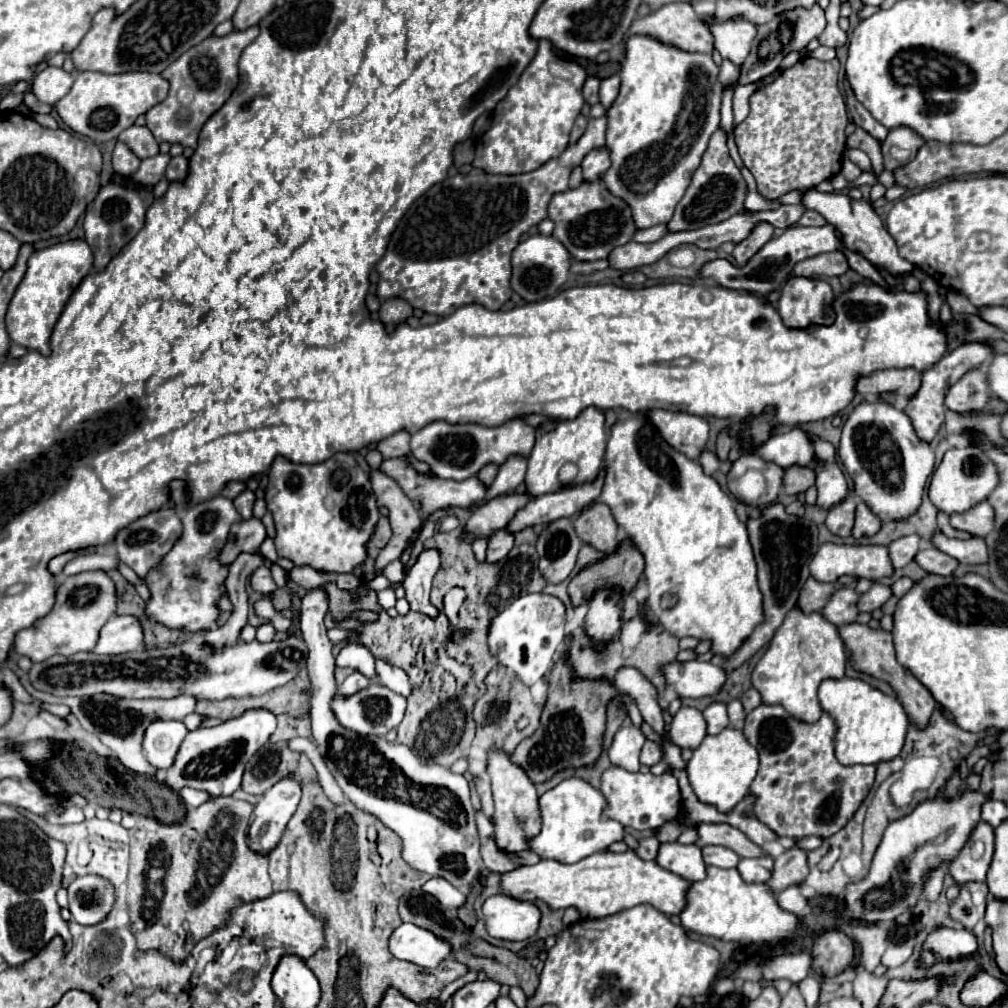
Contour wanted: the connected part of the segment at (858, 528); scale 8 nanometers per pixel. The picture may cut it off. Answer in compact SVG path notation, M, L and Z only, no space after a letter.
M858 502L858 508L856 508L856 524L854 524L854 530L852 530L852 536L854 538L864 538L864 536L874 536L878 530L882 528L882 520L872 514L872 510L868 508L866 502Z

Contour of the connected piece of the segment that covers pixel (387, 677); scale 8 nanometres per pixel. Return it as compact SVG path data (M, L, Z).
M378 660L376 672L378 672L378 682L384 684L386 688L390 688L396 694L402 694L406 698L408 698L408 694L412 694L412 684L410 684L410 678L404 670L394 668L394 666L386 664L384 660Z

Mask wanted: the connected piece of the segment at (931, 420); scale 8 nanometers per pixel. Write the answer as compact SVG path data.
M966 342L962 346L958 346L954 352L946 354L944 358L940 358L940 362L936 362L936 366L932 366L932 370L926 370L922 374L922 386L920 386L920 392L906 404L904 412L910 416L912 420L912 426L916 428L916 434L922 442L932 442L940 424L944 422L944 412L946 412L946 406L944 406L944 398L946 398L946 392L950 388L950 384L958 382L966 372L970 372L972 368L978 368L978 366L984 366L988 358L992 358L992 348L988 348L986 344L982 342Z

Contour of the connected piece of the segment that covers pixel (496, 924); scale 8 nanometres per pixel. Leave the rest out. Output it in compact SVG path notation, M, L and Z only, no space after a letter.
M504 894L490 896L482 904L486 930L500 940L526 940L538 930L540 910L532 902L520 902Z

